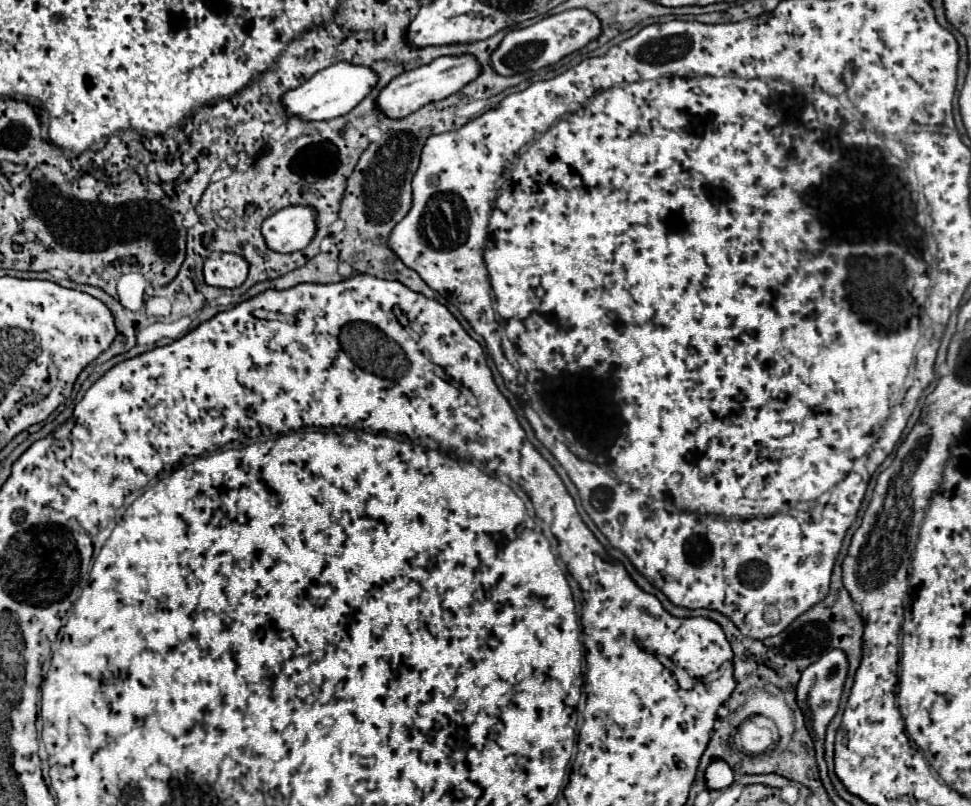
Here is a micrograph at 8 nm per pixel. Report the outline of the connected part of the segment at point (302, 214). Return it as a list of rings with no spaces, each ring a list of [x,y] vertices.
[[[309,206],[283,208],[263,222],[261,234],[275,252],[303,250],[315,236],[315,212]]]

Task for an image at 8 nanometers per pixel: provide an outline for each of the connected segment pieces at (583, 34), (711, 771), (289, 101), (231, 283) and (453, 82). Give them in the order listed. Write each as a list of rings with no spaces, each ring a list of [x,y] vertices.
[[[575,8],[561,14],[545,16],[541,22],[535,22],[527,28],[507,32],[503,42],[491,52],[491,68],[503,76],[515,76],[529,70],[539,70],[543,66],[559,62],[563,56],[575,50],[581,50],[591,40],[595,40],[599,32],[601,32],[599,20],[585,8]]]
[[[723,758],[711,760],[711,764],[705,770],[705,784],[709,790],[723,790],[733,784],[733,770]]]
[[[337,62],[321,72],[317,72],[313,78],[297,86],[295,90],[289,90],[283,94],[281,102],[287,112],[287,116],[297,116],[305,122],[311,120],[331,120],[337,116],[347,114],[353,106],[357,106],[369,90],[377,84],[377,74],[365,66],[353,66],[347,62]]]
[[[219,254],[217,258],[207,258],[203,264],[203,278],[209,286],[237,288],[247,278],[247,262],[237,254]]]
[[[441,56],[437,60],[433,60],[427,66],[403,72],[401,76],[393,78],[375,98],[375,110],[391,120],[401,120],[413,112],[417,112],[419,108],[423,108],[425,104],[443,100],[455,92],[459,92],[465,84],[469,84],[475,76],[479,74],[479,64],[473,56]]]

